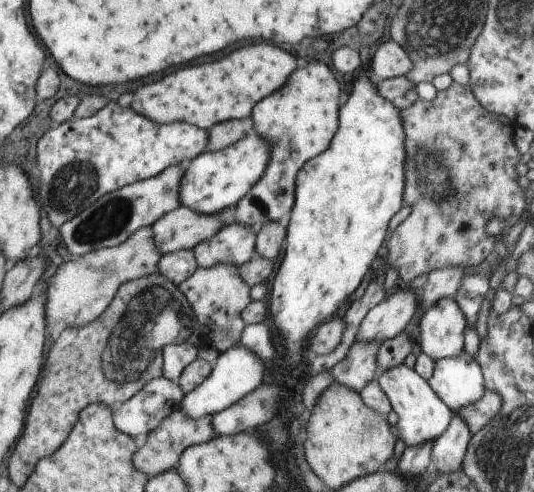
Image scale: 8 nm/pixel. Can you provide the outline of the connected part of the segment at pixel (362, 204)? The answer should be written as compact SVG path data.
M366 75L357 77L353 83L353 88L349 94L347 104L343 106L343 128L339 129L339 136L335 136L335 144L331 145L331 152L323 151L323 156L316 156L315 160L311 159L302 167L301 173L297 176L297 193L294 199L294 208L290 212L290 219L286 225L287 248L283 254L283 260L279 264L279 270L275 274L273 286L271 286L271 300L269 300L268 314L273 318L273 324L277 328L277 332L283 338L283 346L285 347L285 364L295 368L301 358L303 358L303 348L307 344L307 340L313 336L313 330L323 324L335 314L335 312L343 312L341 306L349 300L351 294L356 294L361 289L359 284L362 284L365 274L369 272L373 260L379 254L379 248L385 242L387 236L387 228L389 228L389 220L401 210L401 196L403 196L403 162L405 162L405 136L403 136L403 128L401 128L401 111L393 105L391 100L387 100L385 96L379 94L379 86L371 81Z

